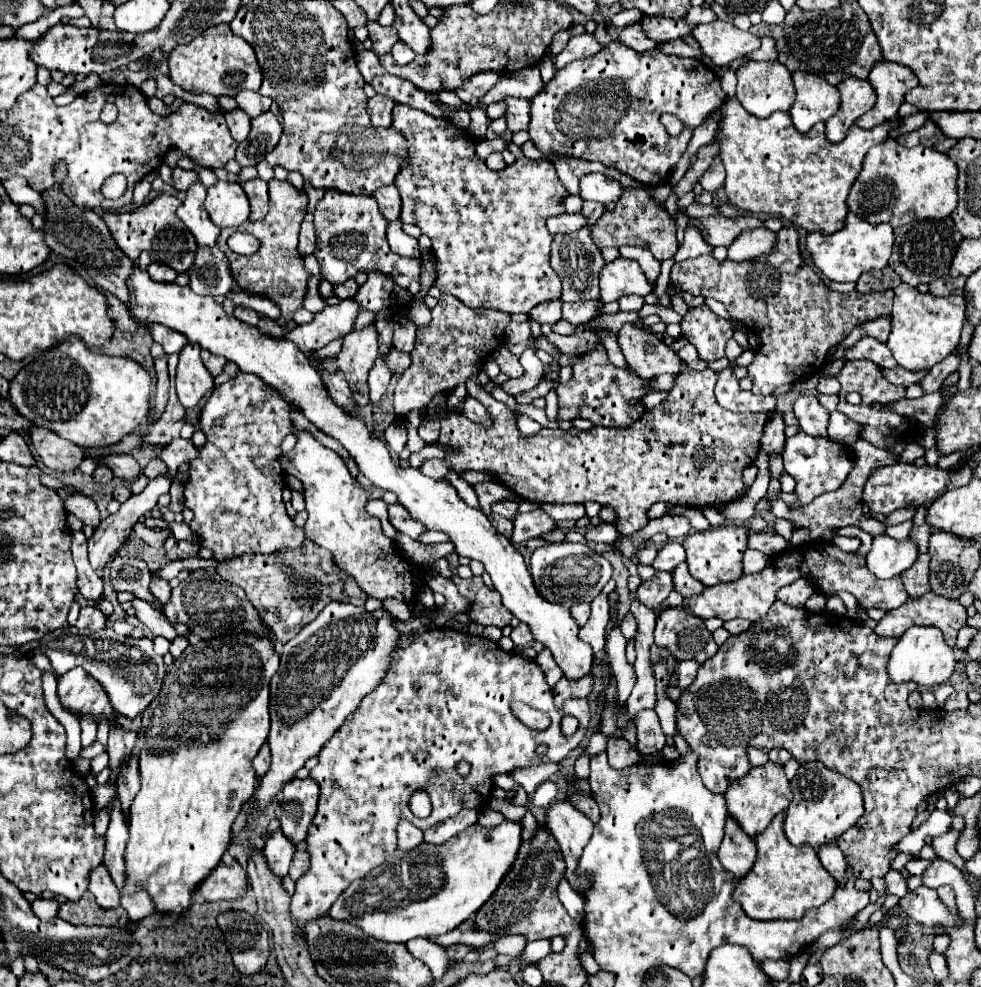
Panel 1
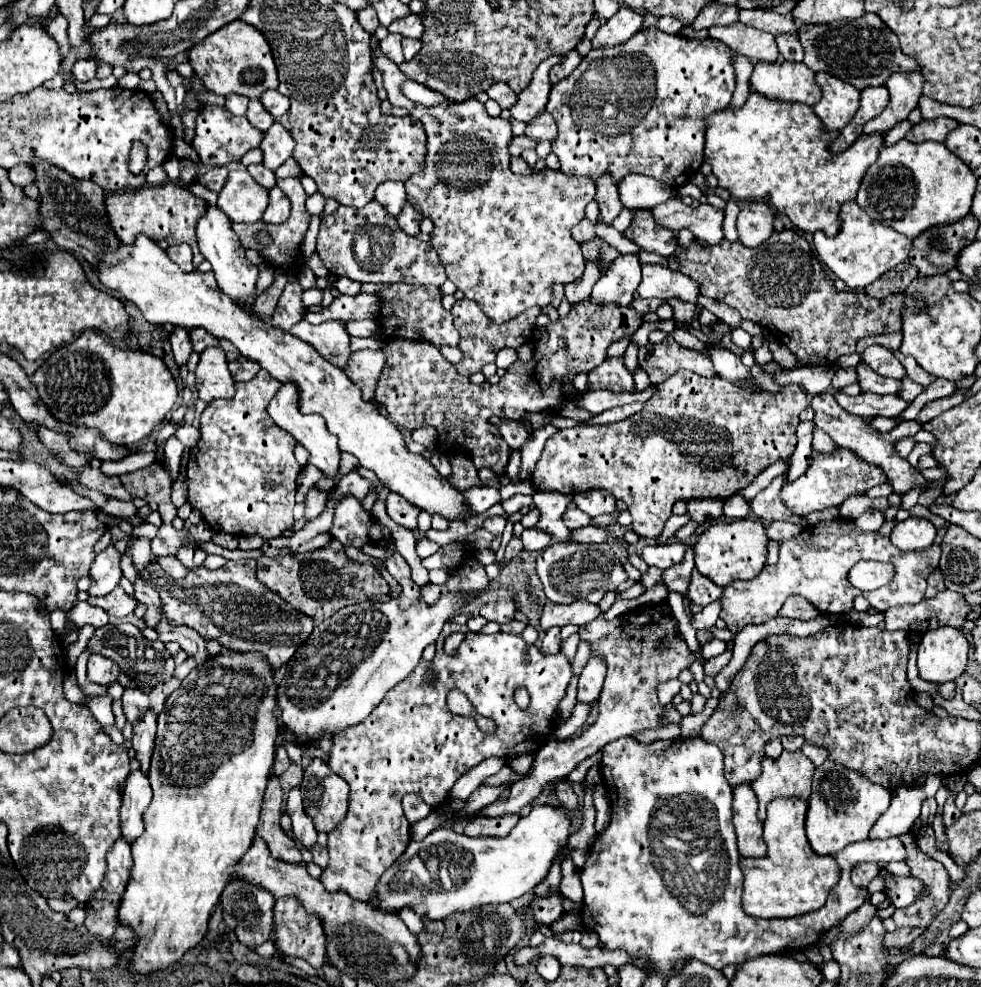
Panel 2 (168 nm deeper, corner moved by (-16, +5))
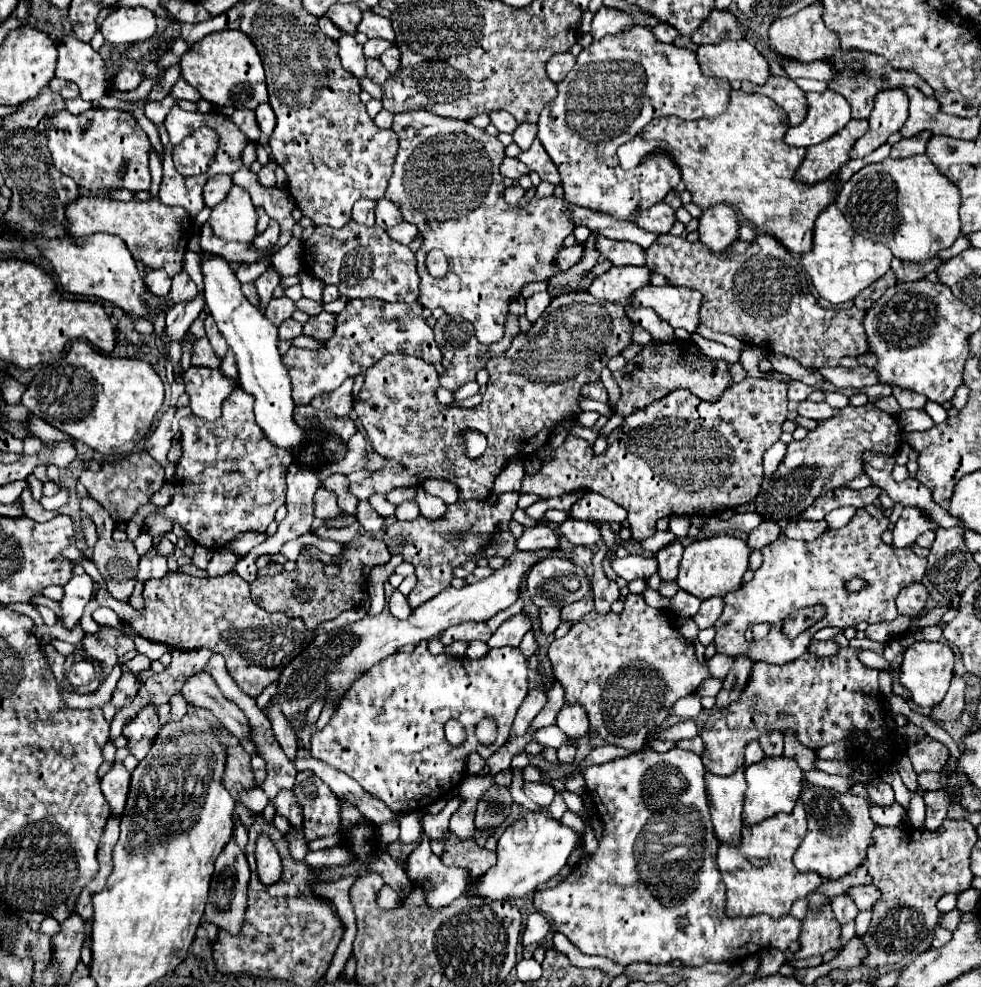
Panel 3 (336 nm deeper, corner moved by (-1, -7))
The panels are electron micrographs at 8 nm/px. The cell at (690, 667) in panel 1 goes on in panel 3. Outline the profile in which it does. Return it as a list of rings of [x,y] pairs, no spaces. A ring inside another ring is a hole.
[[[715,654],[711,660],[707,660],[707,668],[709,668],[709,674],[717,680],[723,680],[731,668],[731,662],[733,662],[733,656],[727,656],[727,654]]]

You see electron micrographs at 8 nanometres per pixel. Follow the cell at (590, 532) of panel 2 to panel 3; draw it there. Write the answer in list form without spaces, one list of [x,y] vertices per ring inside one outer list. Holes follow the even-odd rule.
[[[551,526],[525,528],[525,534],[517,540],[517,550],[539,552],[539,550],[559,550],[559,534]]]

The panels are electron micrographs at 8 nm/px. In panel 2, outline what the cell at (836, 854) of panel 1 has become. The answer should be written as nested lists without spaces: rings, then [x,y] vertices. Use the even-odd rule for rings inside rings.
[[[860,864],[856,866],[856,870],[852,872],[852,882],[860,888],[866,888],[878,874],[882,872],[882,868],[878,864]]]

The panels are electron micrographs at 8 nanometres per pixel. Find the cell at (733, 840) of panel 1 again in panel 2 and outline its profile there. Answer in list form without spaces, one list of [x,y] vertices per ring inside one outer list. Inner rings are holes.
[[[750,784],[732,788],[732,820],[738,838],[738,852],[744,858],[758,858],[766,854],[766,844],[762,840],[762,822],[756,818],[758,802],[752,794]]]

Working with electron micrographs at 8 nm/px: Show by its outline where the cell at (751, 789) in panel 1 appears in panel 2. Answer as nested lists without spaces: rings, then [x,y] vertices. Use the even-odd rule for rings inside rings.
[[[784,750],[778,758],[764,758],[762,760],[762,774],[752,782],[752,790],[758,798],[758,818],[764,822],[766,806],[774,798],[784,796],[798,796],[806,798],[812,792],[812,774],[814,764],[802,754],[802,750],[788,752]]]

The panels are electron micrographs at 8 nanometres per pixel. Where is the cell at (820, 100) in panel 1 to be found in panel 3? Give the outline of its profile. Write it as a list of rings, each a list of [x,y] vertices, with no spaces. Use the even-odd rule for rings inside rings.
[[[833,90],[807,92],[807,102],[807,118],[801,124],[789,128],[785,134],[785,142],[791,146],[809,148],[819,144],[837,134],[851,120],[849,102]]]

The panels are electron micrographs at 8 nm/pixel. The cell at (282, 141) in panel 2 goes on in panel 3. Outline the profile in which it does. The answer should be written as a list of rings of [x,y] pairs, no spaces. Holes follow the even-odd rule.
[[[269,160],[265,166],[261,166],[261,170],[259,170],[259,182],[263,184],[263,186],[275,186],[275,168],[277,168],[279,164],[275,162],[275,160]]]

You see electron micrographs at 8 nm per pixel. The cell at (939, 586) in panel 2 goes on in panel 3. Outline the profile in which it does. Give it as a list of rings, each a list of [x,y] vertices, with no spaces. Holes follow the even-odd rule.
[[[923,584],[907,586],[897,596],[897,610],[899,610],[899,614],[905,614],[905,616],[917,616],[923,612],[927,598],[929,598],[929,594]]]

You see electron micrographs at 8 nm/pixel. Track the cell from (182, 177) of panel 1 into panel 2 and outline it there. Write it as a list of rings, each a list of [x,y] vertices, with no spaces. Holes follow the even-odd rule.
[[[220,166],[220,168],[208,168],[204,174],[200,174],[198,182],[200,182],[202,186],[206,186],[208,190],[212,190],[212,192],[218,194],[218,192],[224,188],[226,178],[228,178],[228,168]]]

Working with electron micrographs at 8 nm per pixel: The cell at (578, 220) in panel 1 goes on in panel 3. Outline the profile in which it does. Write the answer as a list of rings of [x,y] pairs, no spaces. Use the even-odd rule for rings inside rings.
[[[581,244],[561,248],[559,254],[557,254],[557,264],[561,266],[561,270],[567,270],[569,266],[575,266],[581,260],[581,252],[583,252]]]

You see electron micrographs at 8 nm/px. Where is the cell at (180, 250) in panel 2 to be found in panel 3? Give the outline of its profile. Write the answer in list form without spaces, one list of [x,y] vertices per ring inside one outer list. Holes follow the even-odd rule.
[[[163,268],[151,270],[151,272],[145,276],[145,284],[147,284],[149,290],[153,290],[153,294],[157,294],[157,296],[165,296],[165,294],[171,290],[171,278],[167,276],[167,272],[165,272]]]

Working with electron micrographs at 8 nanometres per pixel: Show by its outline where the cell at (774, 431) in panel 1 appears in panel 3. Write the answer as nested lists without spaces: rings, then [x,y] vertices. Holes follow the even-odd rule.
[[[769,520],[769,522],[763,522],[763,524],[759,524],[755,530],[751,530],[751,532],[749,532],[747,544],[749,544],[751,548],[761,548],[761,546],[765,546],[765,544],[769,544],[769,542],[777,540],[777,538],[779,538],[779,534],[781,534],[779,524]]]

